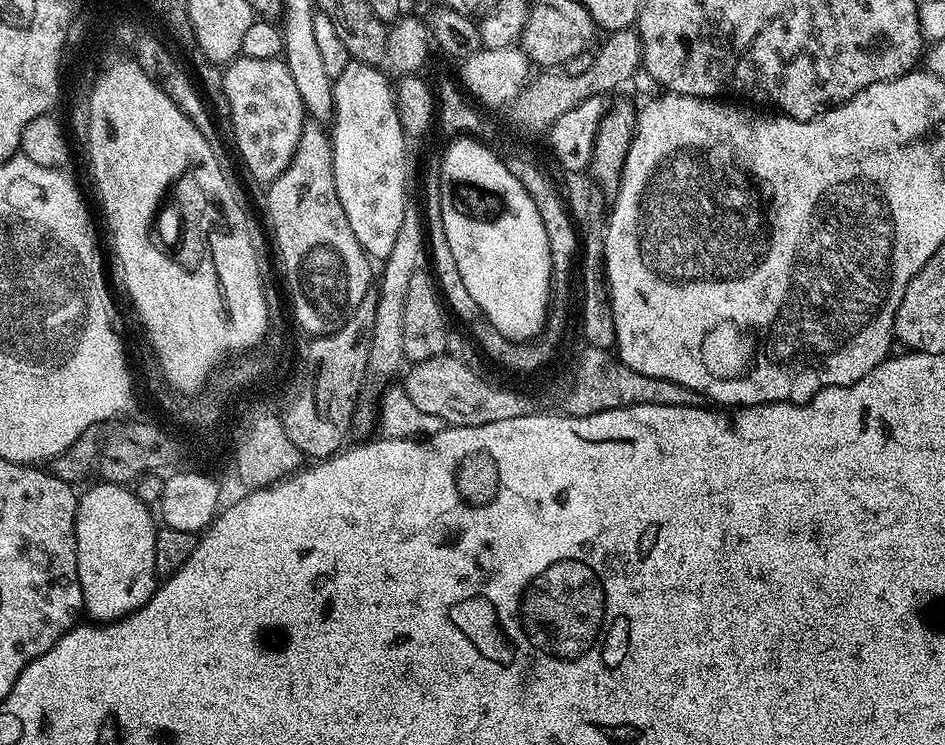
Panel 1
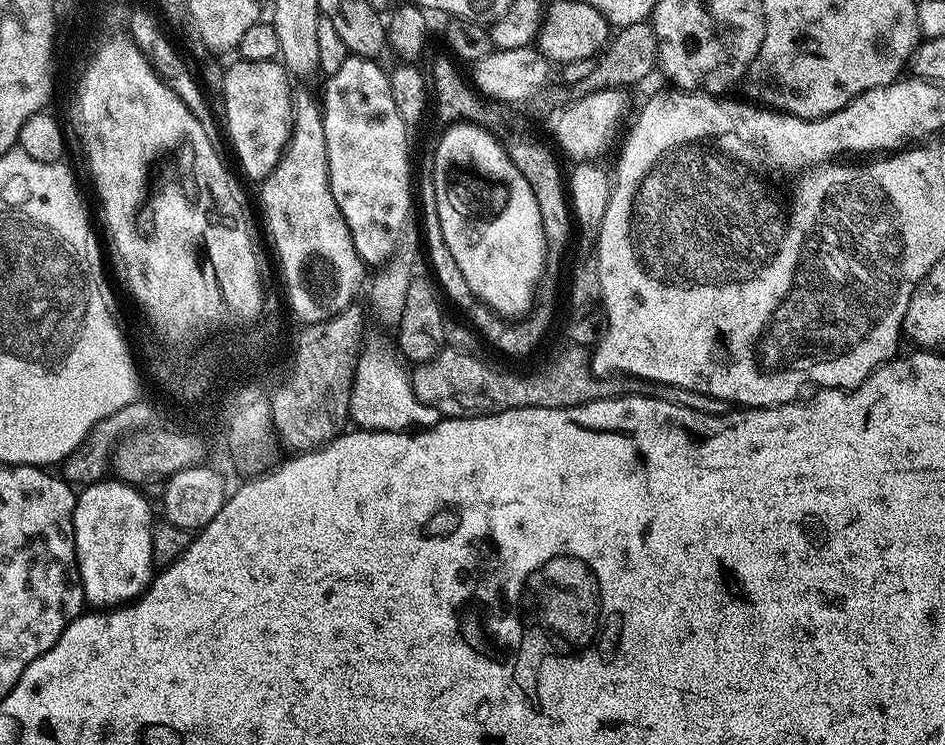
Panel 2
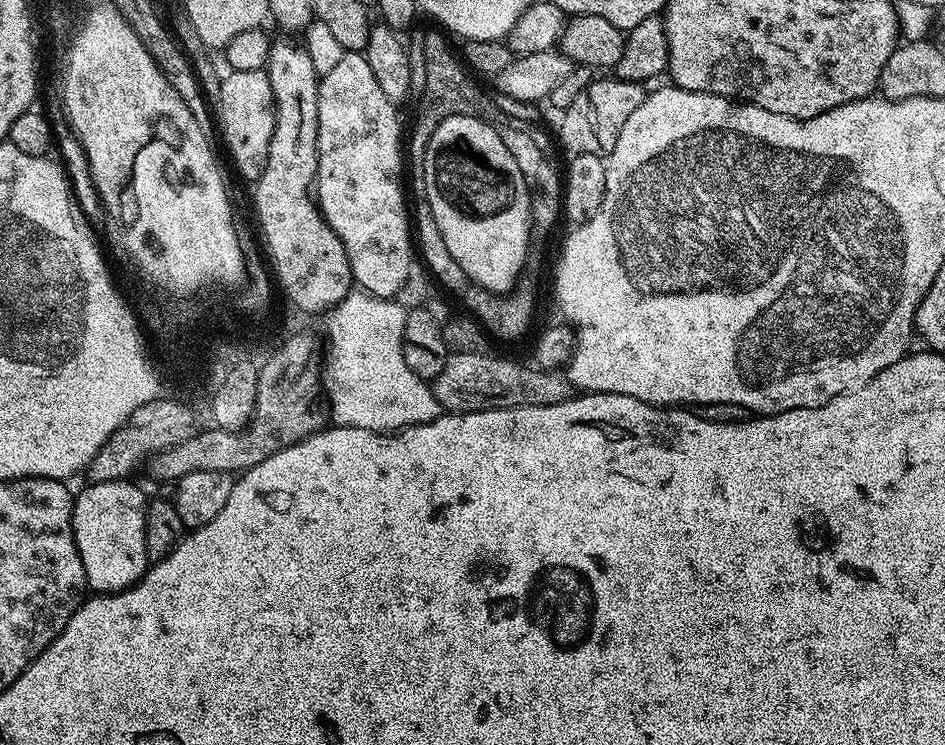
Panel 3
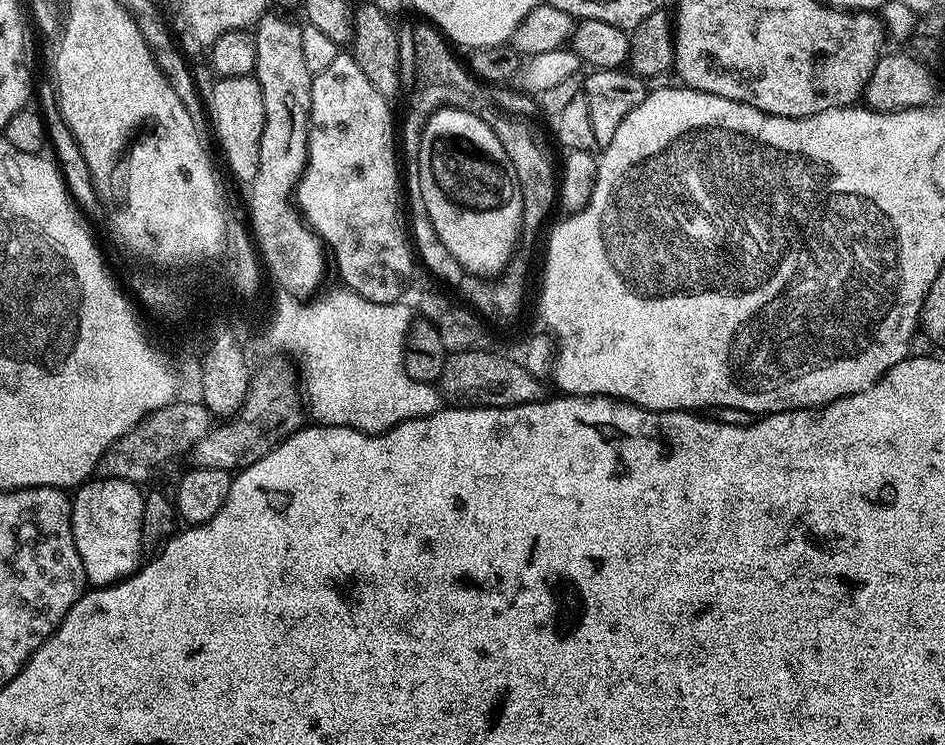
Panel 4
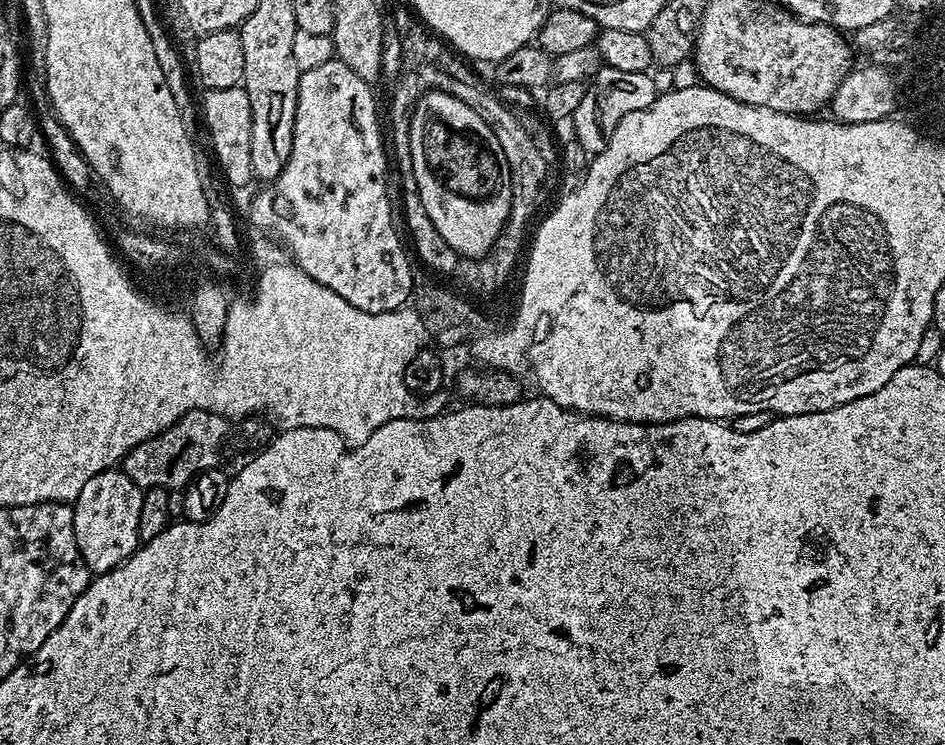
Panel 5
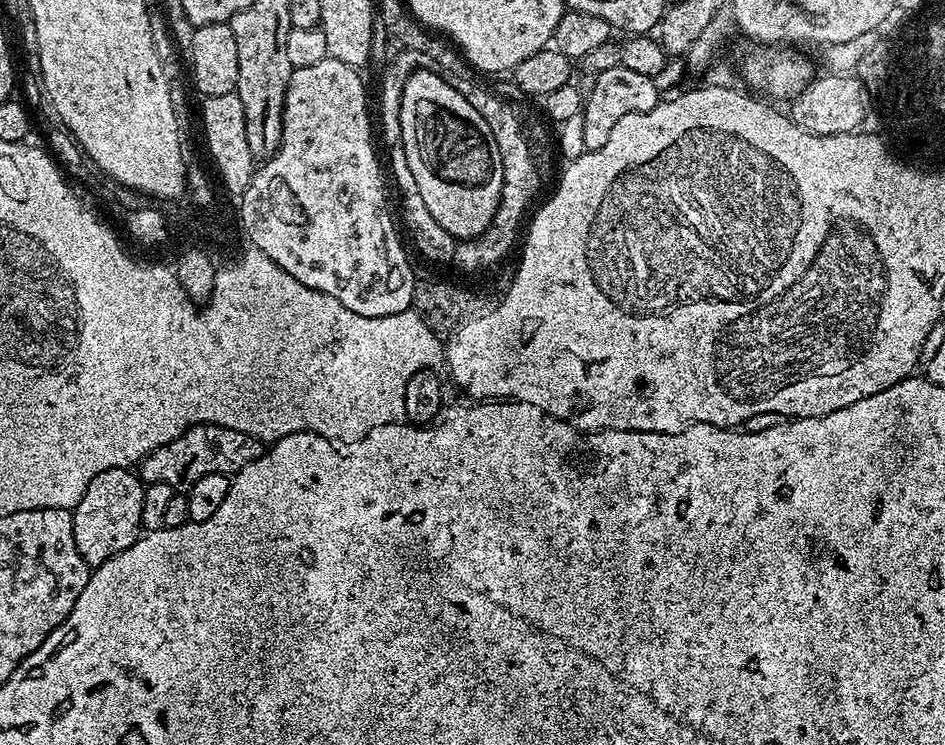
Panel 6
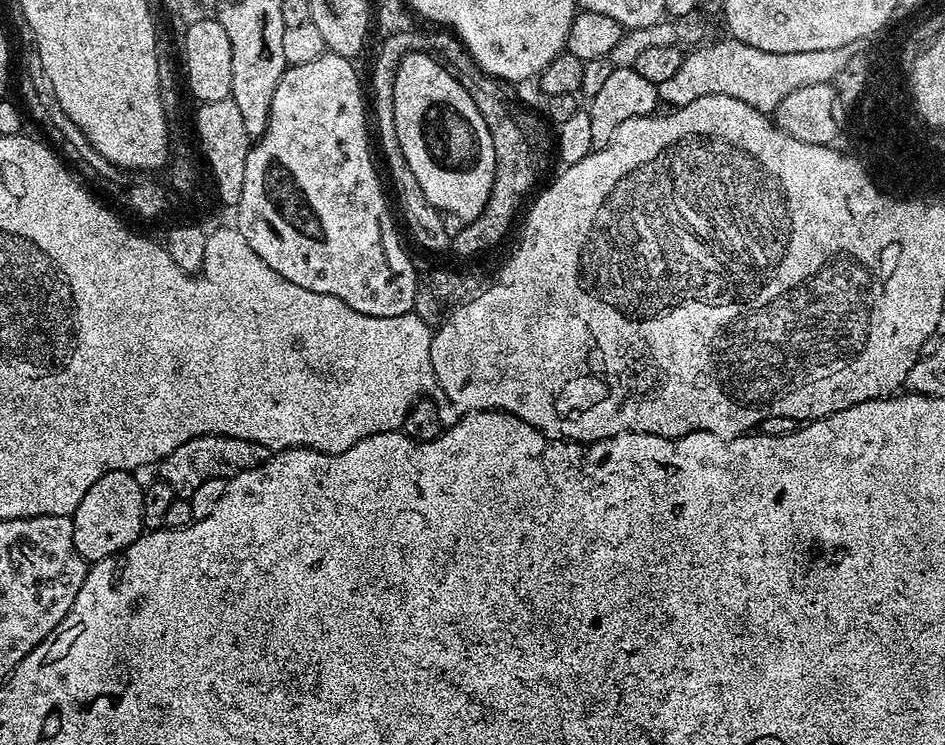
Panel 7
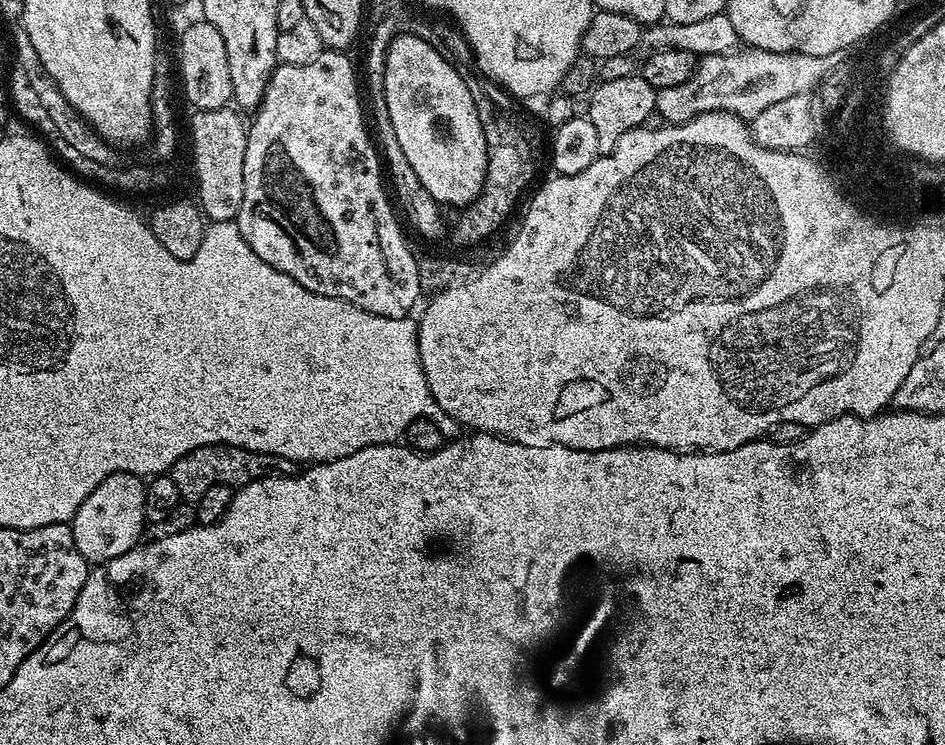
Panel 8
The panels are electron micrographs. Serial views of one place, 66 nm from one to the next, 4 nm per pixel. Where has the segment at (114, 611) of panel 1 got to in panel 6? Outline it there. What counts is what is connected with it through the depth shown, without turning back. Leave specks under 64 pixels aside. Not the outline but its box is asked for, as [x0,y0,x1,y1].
[71,468,146,566]

